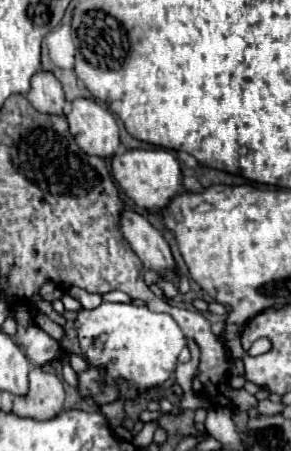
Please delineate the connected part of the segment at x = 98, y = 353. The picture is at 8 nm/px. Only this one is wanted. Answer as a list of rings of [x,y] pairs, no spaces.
[[[103,301],[97,309],[81,309],[77,319],[75,319],[75,329],[81,345],[81,355],[87,361],[87,369],[77,373],[77,391],[85,399],[93,399],[99,407],[115,403],[121,397],[121,389],[117,385],[119,379],[127,381],[131,389],[137,393],[145,393],[153,387],[161,387],[171,373],[175,371],[177,357],[181,349],[185,347],[185,335],[175,323],[175,319],[167,313],[157,313],[151,311],[145,305],[125,305],[125,303],[107,303]]]

